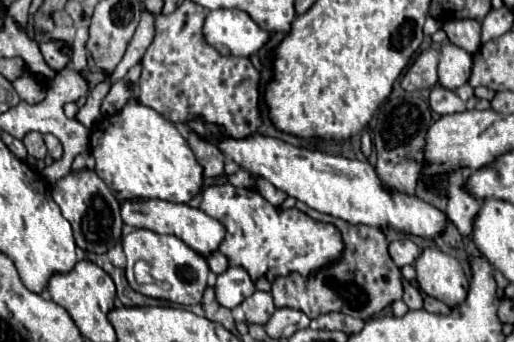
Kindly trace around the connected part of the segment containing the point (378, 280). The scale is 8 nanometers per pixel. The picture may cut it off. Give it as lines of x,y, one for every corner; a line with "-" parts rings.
296,201
296,209
304,211
306,215
310,215
316,221
332,223
332,225
340,227
344,249
336,261
324,265
314,275
304,277
300,273
290,273
286,277
278,277
272,283
272,297
274,297
276,307
294,307
294,309
306,313
310,319
330,313
330,311
340,311
350,317
368,321
370,317
378,315
394,301
402,299
404,287
402,287
400,269
394,267
394,261
388,255
388,241
382,231
378,231
374,227
350,225
342,219
318,213
300,201

